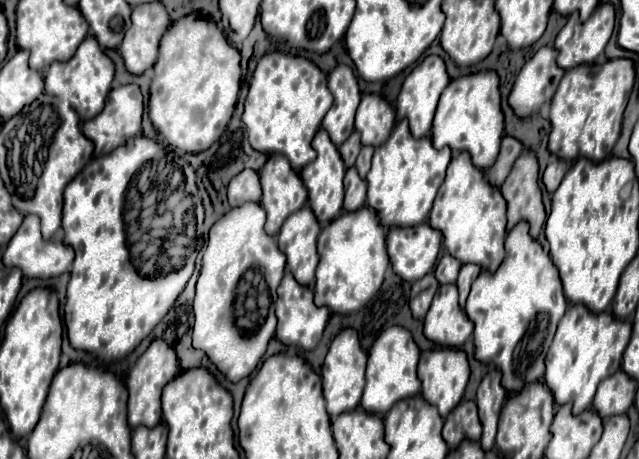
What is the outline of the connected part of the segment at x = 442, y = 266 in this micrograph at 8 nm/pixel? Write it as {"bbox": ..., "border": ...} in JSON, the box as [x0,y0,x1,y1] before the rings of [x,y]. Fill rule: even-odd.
{"bbox":[434,252,462,284],"border":[[[444,252],[444,256],[440,256],[440,260],[436,262],[434,276],[440,284],[452,284],[458,278],[460,266],[462,266],[460,260],[456,260],[454,256],[448,256],[448,252]]]}

